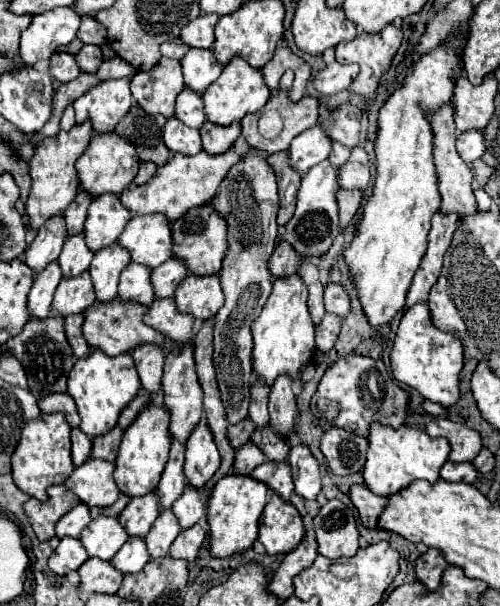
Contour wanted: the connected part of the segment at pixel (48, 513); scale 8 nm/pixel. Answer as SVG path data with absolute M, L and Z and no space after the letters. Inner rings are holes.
M53 485L49 487L47 501L29 499L23 505L23 511L29 517L37 539L49 541L51 537L55 537L55 523L75 505L79 505L79 499L77 495L73 495L73 491L67 491L63 485Z

